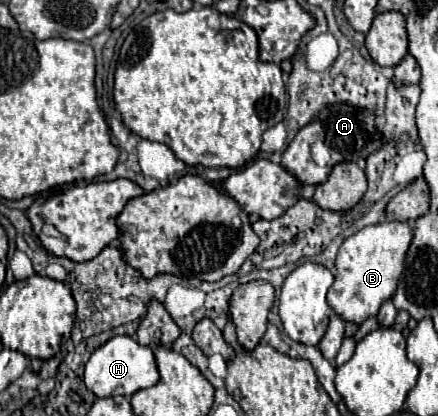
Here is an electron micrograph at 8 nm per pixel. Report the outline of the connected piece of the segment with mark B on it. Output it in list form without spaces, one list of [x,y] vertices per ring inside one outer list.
[[[383,222],[365,226],[351,238],[347,238],[337,254],[337,276],[329,288],[331,308],[347,322],[361,324],[365,318],[375,316],[385,298],[391,298],[397,290],[397,280],[403,272],[405,254],[411,246],[413,230],[409,222]]]

